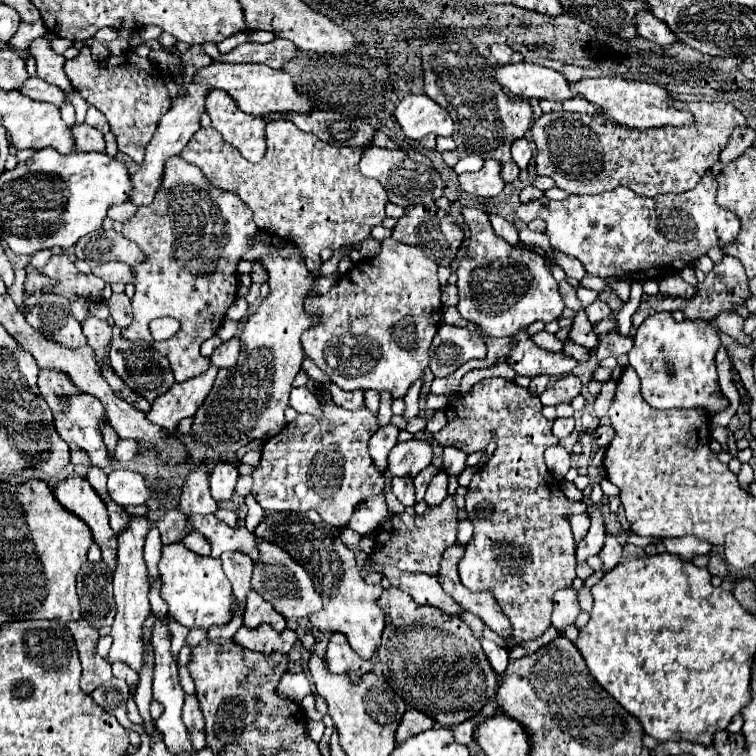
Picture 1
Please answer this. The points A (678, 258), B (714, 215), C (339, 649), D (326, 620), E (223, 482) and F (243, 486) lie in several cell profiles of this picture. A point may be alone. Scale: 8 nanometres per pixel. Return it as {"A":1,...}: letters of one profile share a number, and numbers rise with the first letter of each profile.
{"A":1,"B":1,"C":2,"D":3,"E":4,"F":5}

